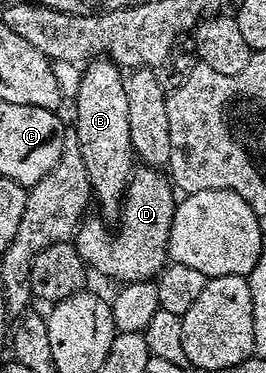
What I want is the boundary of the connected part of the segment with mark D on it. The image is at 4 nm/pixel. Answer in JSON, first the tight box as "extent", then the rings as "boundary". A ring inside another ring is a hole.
{"extent":[73,167,176,283],"boundary":[[[138,167],[130,174],[130,186],[126,188],[126,196],[122,198],[122,211],[117,218],[118,230],[110,234],[102,224],[101,216],[87,216],[74,234],[73,244],[80,251],[87,266],[94,269],[102,277],[111,277],[117,283],[128,281],[148,281],[157,278],[168,261],[170,247],[170,228],[176,204],[176,190],[167,174],[154,167]]]}

